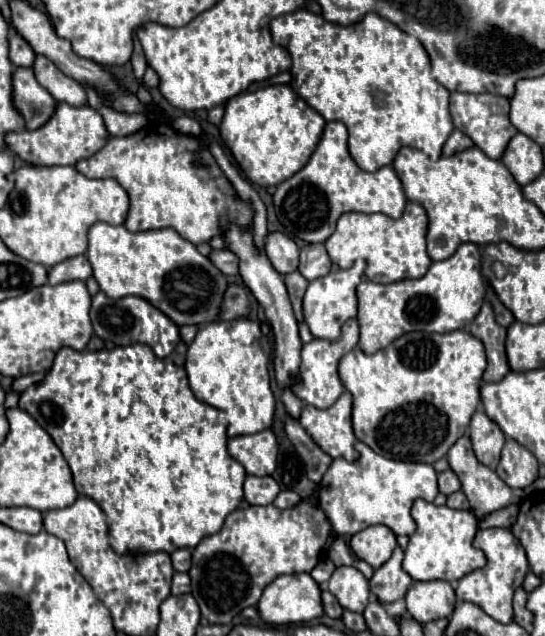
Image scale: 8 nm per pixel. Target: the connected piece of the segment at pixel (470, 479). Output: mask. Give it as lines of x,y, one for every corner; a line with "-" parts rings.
461,436
461,438
455,442
455,446
453,446
453,448
449,450
449,454
447,454
447,460
449,460
449,464
451,464
451,470
459,476
459,480
461,480
461,484
463,484
463,492
465,492
465,496
467,496
467,500
469,500
469,504
471,504
471,510
475,512
477,518
485,518
487,514
491,514
491,512
495,512
495,510
501,510
501,508
513,504
515,500
521,502
521,498
523,498
523,492
521,492
521,490
515,492
513,488
509,488
509,486
495,474
495,470
479,464
479,460
477,460
475,454
473,454
469,436

